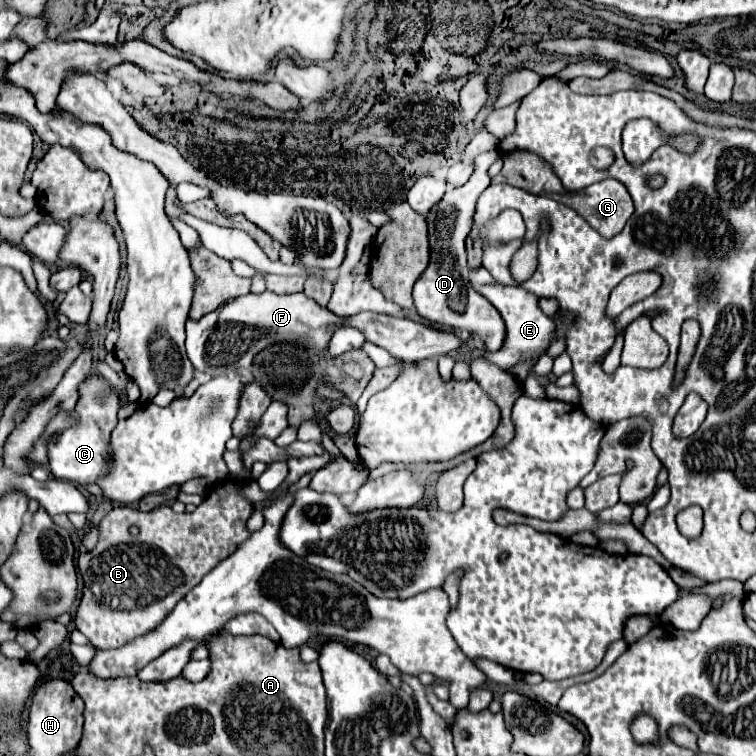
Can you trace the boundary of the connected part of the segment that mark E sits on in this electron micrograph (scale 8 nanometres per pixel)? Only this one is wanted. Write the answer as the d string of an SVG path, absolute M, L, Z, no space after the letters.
M484 285L478 289L504 317L506 323L506 341L500 351L488 353L488 359L496 363L502 369L516 367L516 363L524 363L528 359L536 359L544 355L554 341L554 331L556 325L550 317L546 317L538 305L538 297L526 291L522 285L512 285L512 287L502 287L502 285Z

